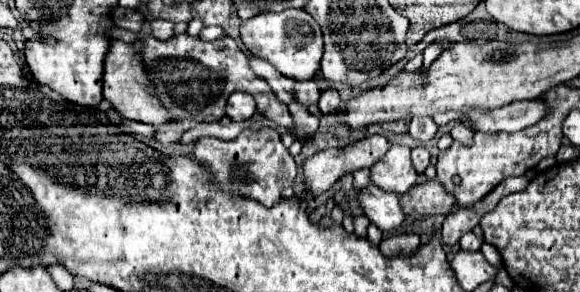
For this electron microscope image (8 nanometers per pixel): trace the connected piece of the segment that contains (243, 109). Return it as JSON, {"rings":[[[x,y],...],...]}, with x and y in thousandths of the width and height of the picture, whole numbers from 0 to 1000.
{"rings":[[[407,312],[397,325],[390,360],[390,394],[403,414],[424,414],[441,387],[441,346],[431,318]]]}

